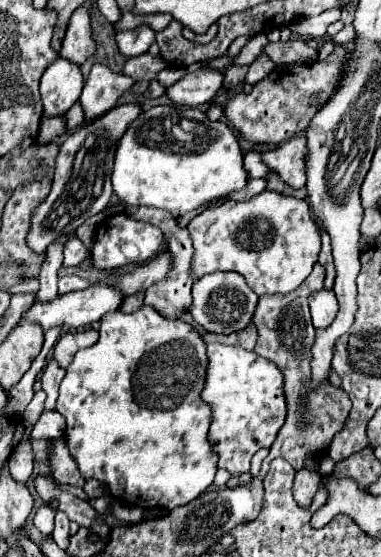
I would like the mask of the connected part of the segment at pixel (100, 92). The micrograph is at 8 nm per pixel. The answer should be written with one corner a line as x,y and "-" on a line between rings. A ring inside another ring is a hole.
99,63
93,65
89,77
85,79
85,87
81,91
81,97
79,97
87,121
113,109
117,99
131,85
133,83
129,77
125,77
121,73
113,73
105,65
99,65

